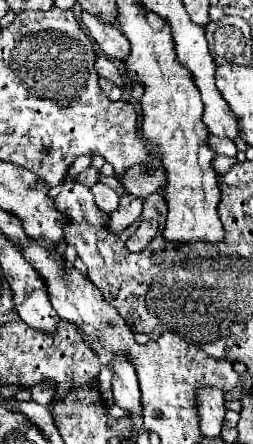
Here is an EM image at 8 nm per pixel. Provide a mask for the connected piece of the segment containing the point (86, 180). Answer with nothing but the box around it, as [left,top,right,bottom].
[77,167,97,187]

